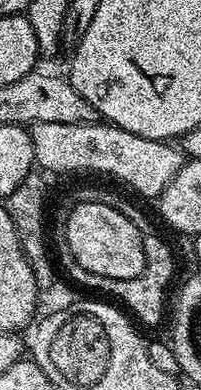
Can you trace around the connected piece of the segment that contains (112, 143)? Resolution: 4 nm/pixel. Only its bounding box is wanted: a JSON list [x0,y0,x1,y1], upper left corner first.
[29,123,185,199]

